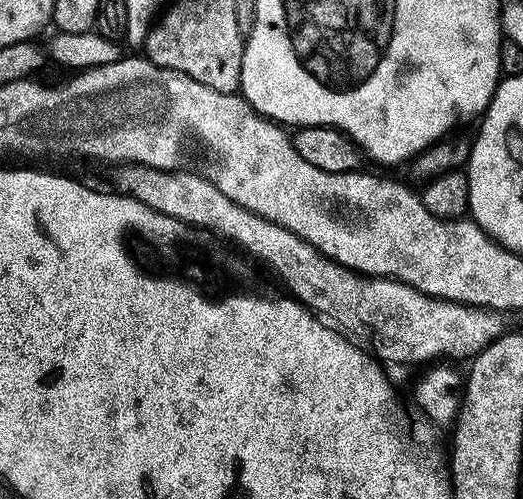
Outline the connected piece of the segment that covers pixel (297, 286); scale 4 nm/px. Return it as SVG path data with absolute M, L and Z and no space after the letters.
M127 164L117 169L116 188L121 195L139 200L146 208L176 218L179 224L190 224L215 237L223 236L239 244L252 259L271 268L286 283L285 291L302 307L310 309L313 315L341 330L347 337L363 345L370 344L369 351L387 365L425 365L441 361L438 360L441 356L446 362L469 362L507 331L507 317L501 312L437 300L400 280L361 276L351 268L340 266L284 226L273 224L232 202L215 186L213 179L186 171L162 172L159 168L146 168L142 164Z

